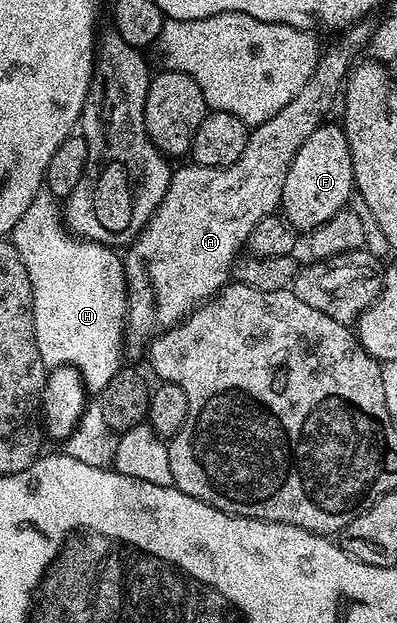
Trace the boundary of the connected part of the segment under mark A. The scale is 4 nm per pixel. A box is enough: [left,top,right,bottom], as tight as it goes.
[123,64,345,334]

